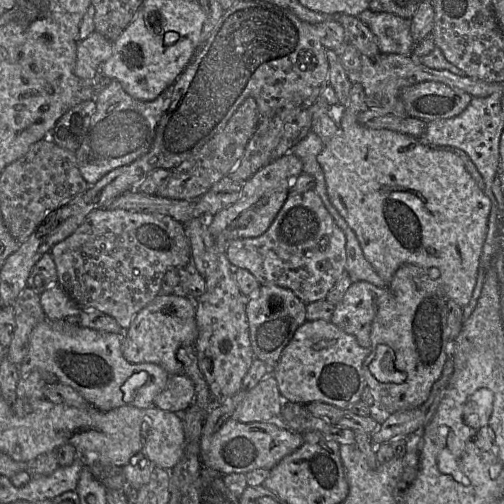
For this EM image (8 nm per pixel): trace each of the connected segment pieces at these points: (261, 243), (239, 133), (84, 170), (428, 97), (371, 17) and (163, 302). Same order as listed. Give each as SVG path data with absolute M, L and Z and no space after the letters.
M314 191L291 193L262 235L234 239L226 255L232 266L249 271L261 285L291 290L303 303L325 300L345 272L346 237Z
M249 97L239 106L226 126L207 141L198 153L171 170L168 180L155 195L174 200L196 201L236 167L258 123L257 103L254 98Z
M112 80L97 92L96 112L80 147L75 152L78 169L89 186L96 184L109 172L131 164L149 151L169 98L168 89L152 101L137 100L127 94L116 80Z
M433 81L405 87L401 92L407 114L426 122L461 114L472 98L463 90Z
M363 11L358 19L374 34L381 53L412 56L412 19L402 18L392 13Z
M180 292L157 295L133 318L131 325L122 335L122 355L130 363L154 363L161 366L169 376L183 374L183 365L178 361L176 352L181 346L195 345L198 337L196 324L196 305L193 299Z

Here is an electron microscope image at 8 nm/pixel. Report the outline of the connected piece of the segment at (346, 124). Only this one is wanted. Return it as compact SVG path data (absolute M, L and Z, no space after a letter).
M355 83L350 90L349 102L343 107L338 122L338 131L334 137L324 145L322 151L317 156L317 161L323 170L329 200L355 233L367 261L387 284L390 283L396 270L401 265L418 265L428 269L430 277L437 280L446 297L455 301L463 308L469 303L476 284L480 257L487 235L488 217L492 205L491 201L484 191L476 185L461 158L456 153L439 149L439 147L444 146L423 144L418 138L396 131L364 127L358 122L358 115L366 109L368 108L365 102L364 88L361 84Z

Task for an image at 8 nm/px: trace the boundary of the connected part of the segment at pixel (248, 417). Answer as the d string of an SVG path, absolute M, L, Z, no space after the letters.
M267 376L247 392L232 418L242 423L268 422L281 416L282 400L275 378Z

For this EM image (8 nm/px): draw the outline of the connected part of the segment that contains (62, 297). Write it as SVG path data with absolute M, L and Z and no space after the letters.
M53 284L40 294L40 303L50 321L79 315L82 310L59 284Z

